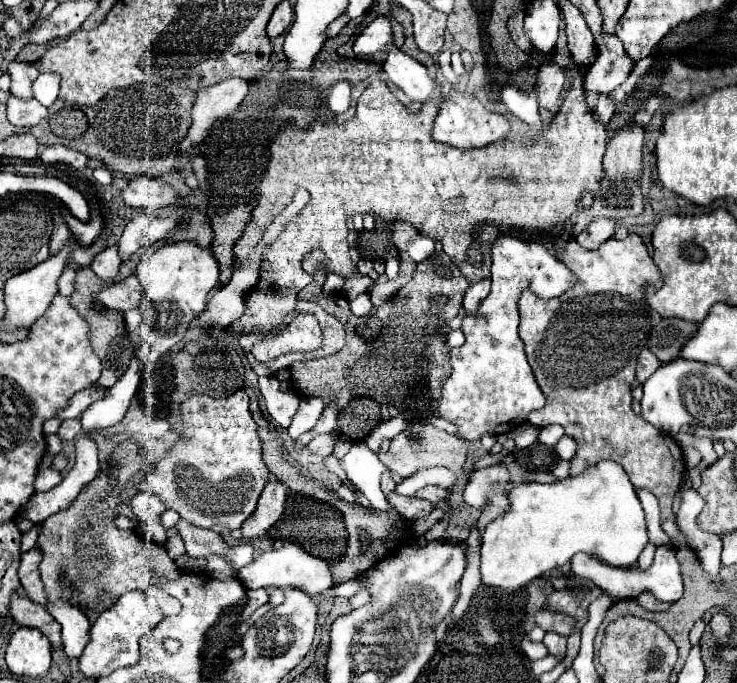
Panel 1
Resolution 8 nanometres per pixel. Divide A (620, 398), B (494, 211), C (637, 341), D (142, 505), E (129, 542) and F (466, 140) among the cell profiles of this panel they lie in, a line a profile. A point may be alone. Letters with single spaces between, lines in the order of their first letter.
A C
B
D
E
F

